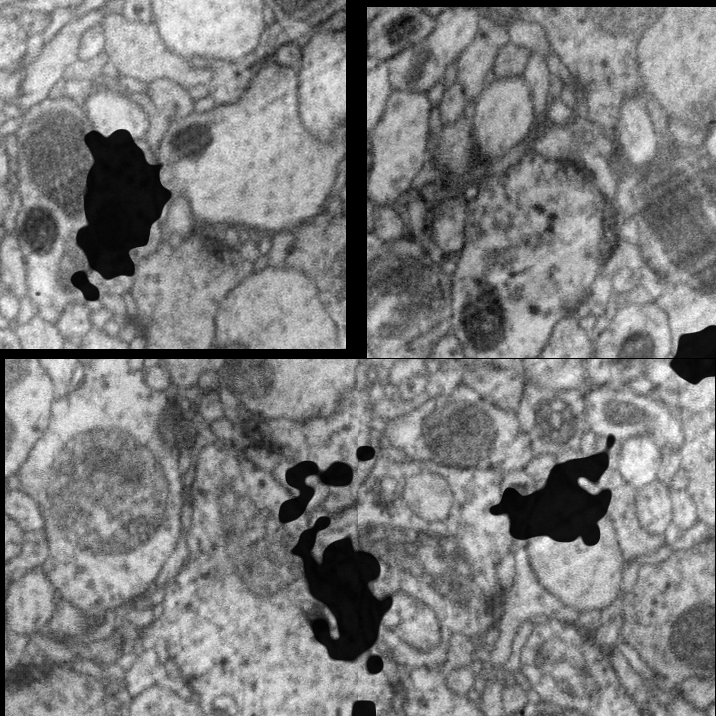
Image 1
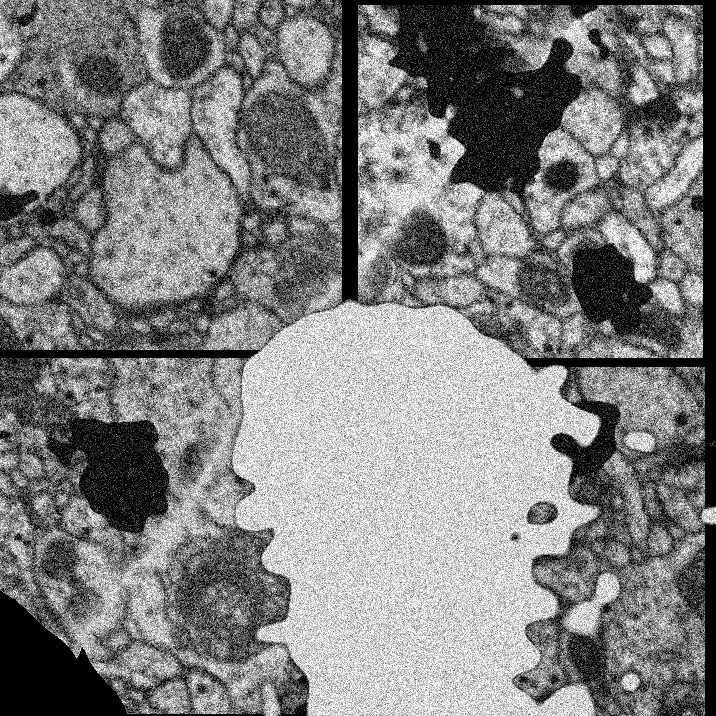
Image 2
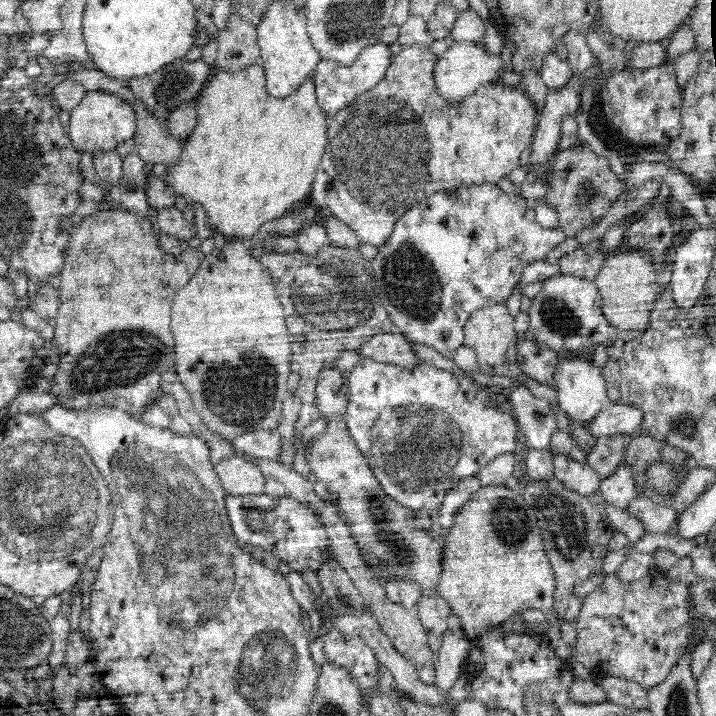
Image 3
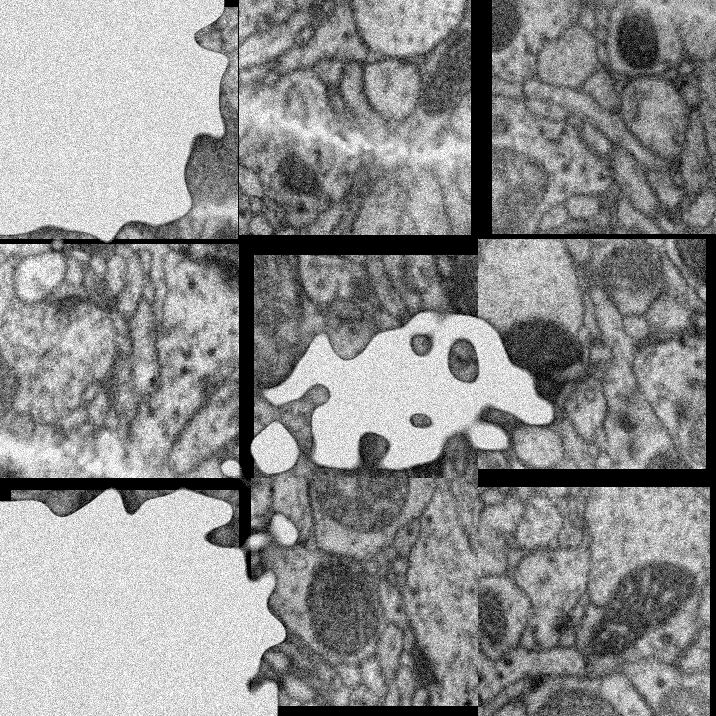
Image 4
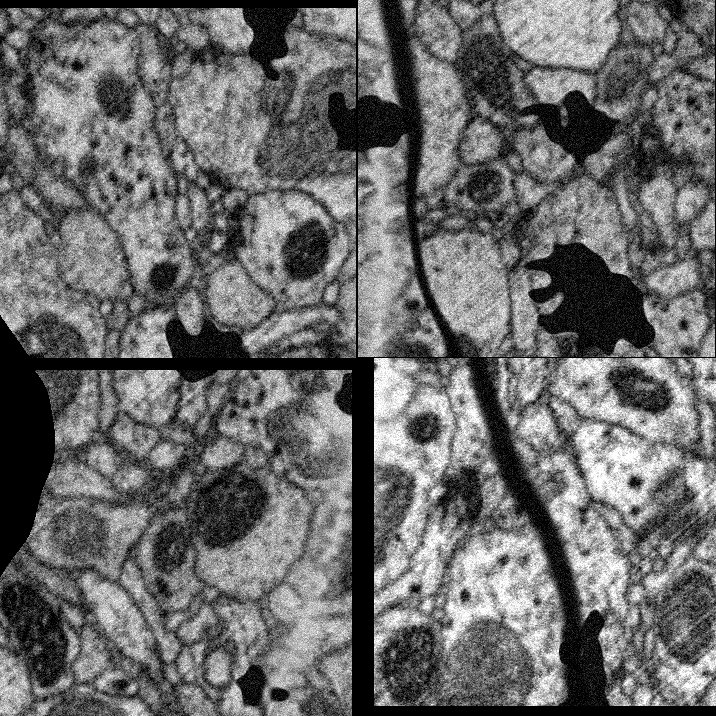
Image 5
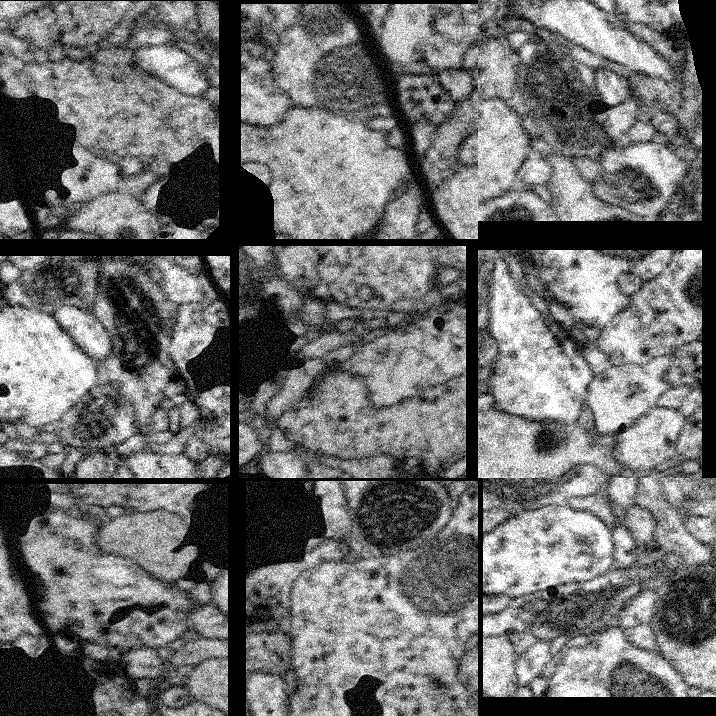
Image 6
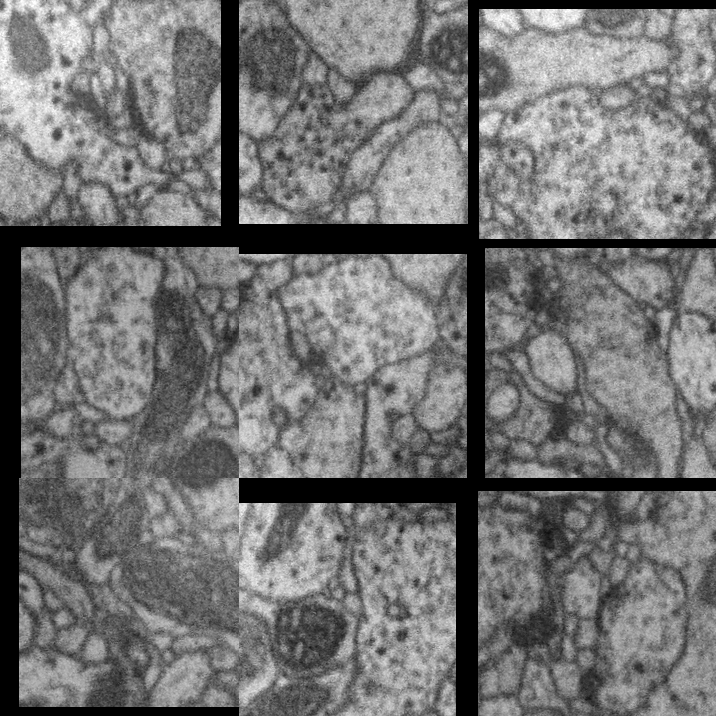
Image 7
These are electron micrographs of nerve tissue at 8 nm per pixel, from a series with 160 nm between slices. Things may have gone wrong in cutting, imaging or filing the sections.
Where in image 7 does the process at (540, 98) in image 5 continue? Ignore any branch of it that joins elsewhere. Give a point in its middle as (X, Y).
(497, 13)

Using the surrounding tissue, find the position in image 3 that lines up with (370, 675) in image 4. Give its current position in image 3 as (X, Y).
(48, 694)

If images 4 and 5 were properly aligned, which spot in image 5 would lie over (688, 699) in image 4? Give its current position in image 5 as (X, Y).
(554, 455)

